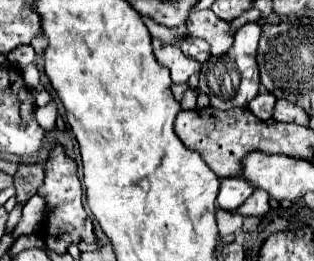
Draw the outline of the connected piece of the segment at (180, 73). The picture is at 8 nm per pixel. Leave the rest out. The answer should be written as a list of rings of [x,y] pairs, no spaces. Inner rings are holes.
[[[163,44],[161,48],[155,50],[155,56],[159,60],[159,64],[167,66],[171,70],[171,80],[175,84],[183,84],[187,82],[193,74],[199,72],[199,62],[195,62],[193,58],[185,56],[181,52],[179,46],[173,44]]]

